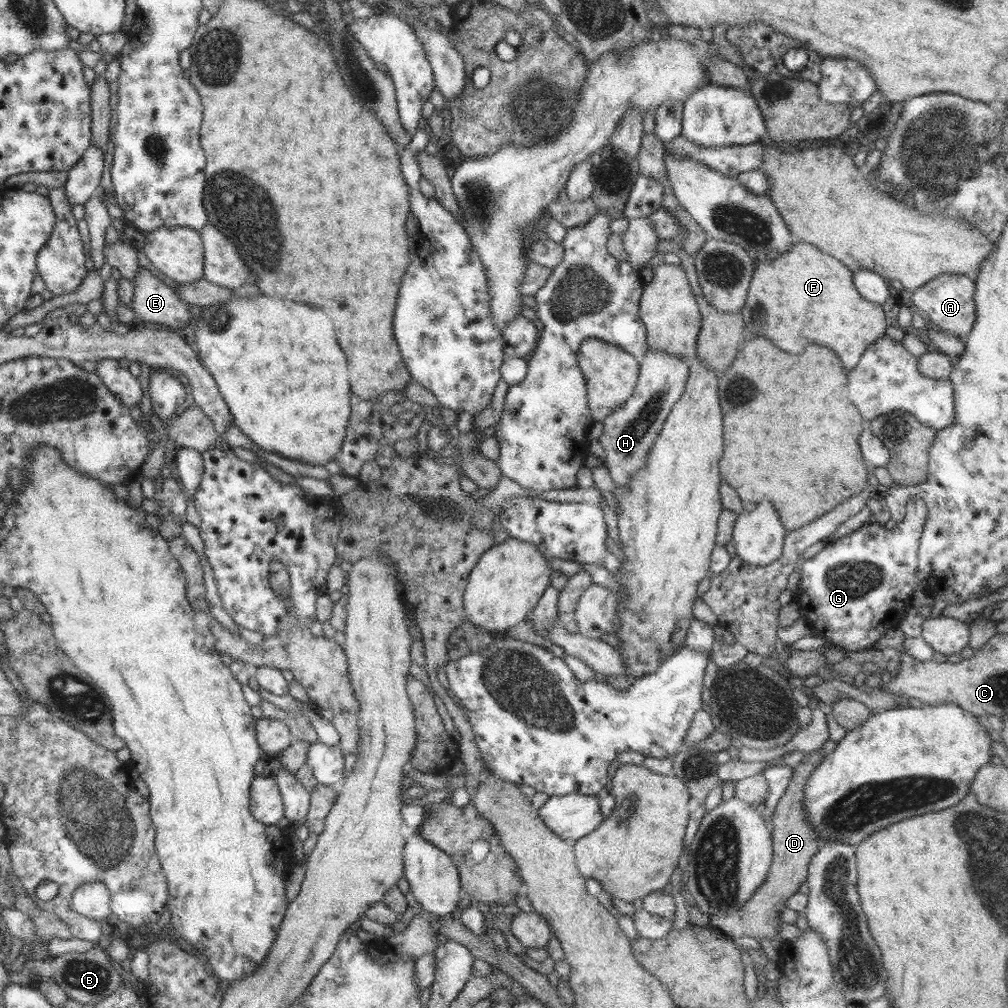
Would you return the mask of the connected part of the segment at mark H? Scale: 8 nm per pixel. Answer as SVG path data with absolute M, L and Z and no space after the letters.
M650 349L640 358L639 377L632 393L622 406L603 420L599 441L606 454L604 466L618 487L629 487L631 476L645 467L647 454L657 439L664 421L676 401L684 394L689 375L689 362L674 355Z

